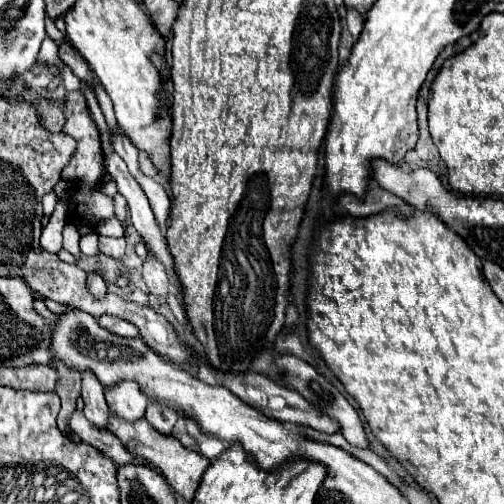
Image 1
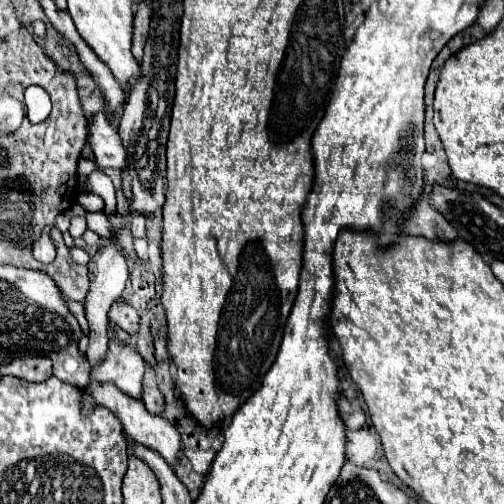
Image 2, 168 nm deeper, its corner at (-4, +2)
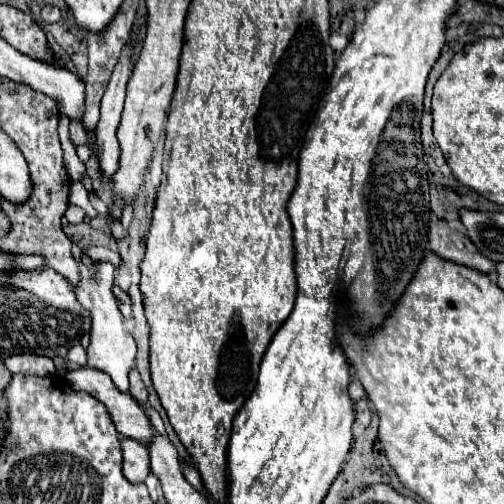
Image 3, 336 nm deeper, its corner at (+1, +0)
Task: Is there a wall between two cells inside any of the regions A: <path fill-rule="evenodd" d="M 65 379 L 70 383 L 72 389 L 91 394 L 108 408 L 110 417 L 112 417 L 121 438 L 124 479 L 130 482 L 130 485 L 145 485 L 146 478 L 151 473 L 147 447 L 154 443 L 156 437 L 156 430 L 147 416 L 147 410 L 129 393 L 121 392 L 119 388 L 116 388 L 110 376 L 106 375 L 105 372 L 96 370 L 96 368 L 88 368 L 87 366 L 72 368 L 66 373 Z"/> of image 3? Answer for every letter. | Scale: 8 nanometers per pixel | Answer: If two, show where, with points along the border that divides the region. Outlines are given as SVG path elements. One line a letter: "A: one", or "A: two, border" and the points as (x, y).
A: two, border (121, 438), (124, 436), (135, 439), (146, 447)

